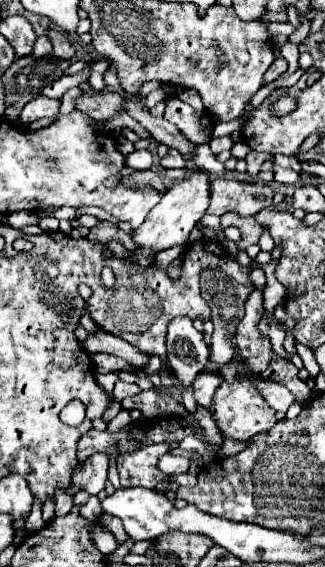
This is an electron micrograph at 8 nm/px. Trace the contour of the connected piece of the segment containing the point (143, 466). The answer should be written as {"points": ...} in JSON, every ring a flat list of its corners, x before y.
{"points":[[151,444,137,448,135,452,121,454,117,458,121,486,157,488,165,478,165,474,157,468,157,462,165,452,169,452,169,444]]}

